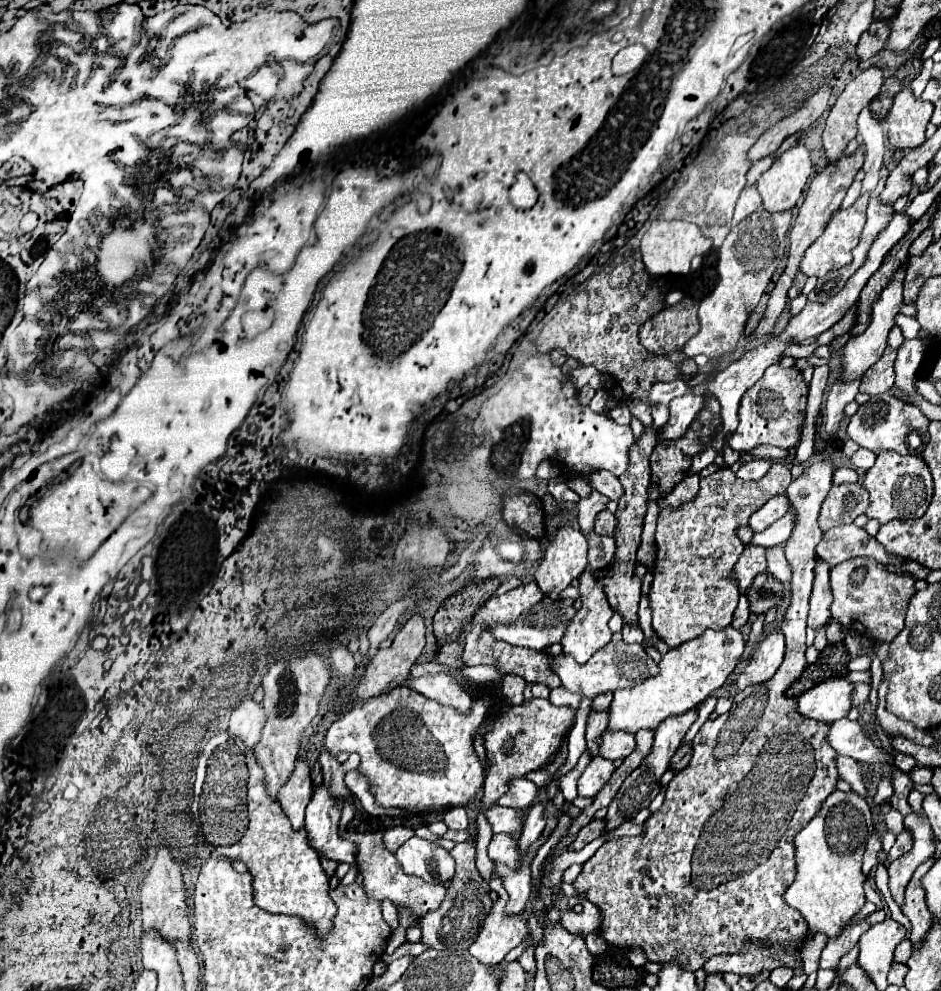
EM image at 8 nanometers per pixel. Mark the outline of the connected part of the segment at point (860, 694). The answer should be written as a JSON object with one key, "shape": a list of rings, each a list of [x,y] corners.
{"shape":[[[858,683],[852,693],[852,706],[860,707],[868,701],[871,686],[868,683]]]}

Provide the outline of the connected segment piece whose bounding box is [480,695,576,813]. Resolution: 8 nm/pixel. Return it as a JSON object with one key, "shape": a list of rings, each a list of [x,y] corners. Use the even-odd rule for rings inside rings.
{"shape":[[[492,695],[492,701],[496,703],[492,703],[492,711],[488,713],[488,731],[482,735],[488,757],[488,769],[484,779],[484,799],[480,813],[486,811],[486,807],[494,805],[494,799],[498,799],[498,795],[502,795],[502,789],[506,789],[508,779],[524,777],[526,773],[542,769],[546,765],[550,755],[554,755],[560,749],[562,739],[570,731],[576,715],[574,709],[556,707],[548,699],[530,699],[522,705],[510,705],[506,713],[502,713],[504,705],[498,703],[496,695]],[[504,749],[510,751],[506,753]]]}

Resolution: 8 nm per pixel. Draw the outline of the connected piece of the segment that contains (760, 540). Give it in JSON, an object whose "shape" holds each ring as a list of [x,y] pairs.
{"shape":[[[788,511],[782,519],[778,519],[778,523],[770,525],[768,529],[764,529],[760,533],[754,533],[754,537],[750,539],[748,545],[754,545],[754,547],[782,545],[790,537],[792,529],[794,529],[794,511]]]}

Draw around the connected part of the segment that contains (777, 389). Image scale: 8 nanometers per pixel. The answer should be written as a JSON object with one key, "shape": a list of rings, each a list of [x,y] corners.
{"shape":[[[774,363],[764,371],[764,375],[750,387],[742,401],[740,401],[740,425],[736,433],[728,439],[730,449],[734,451],[750,451],[756,445],[768,443],[782,449],[792,449],[800,443],[800,427],[804,423],[806,413],[806,397],[808,397],[808,385],[804,383],[802,371],[796,367],[780,367],[780,363]]]}

